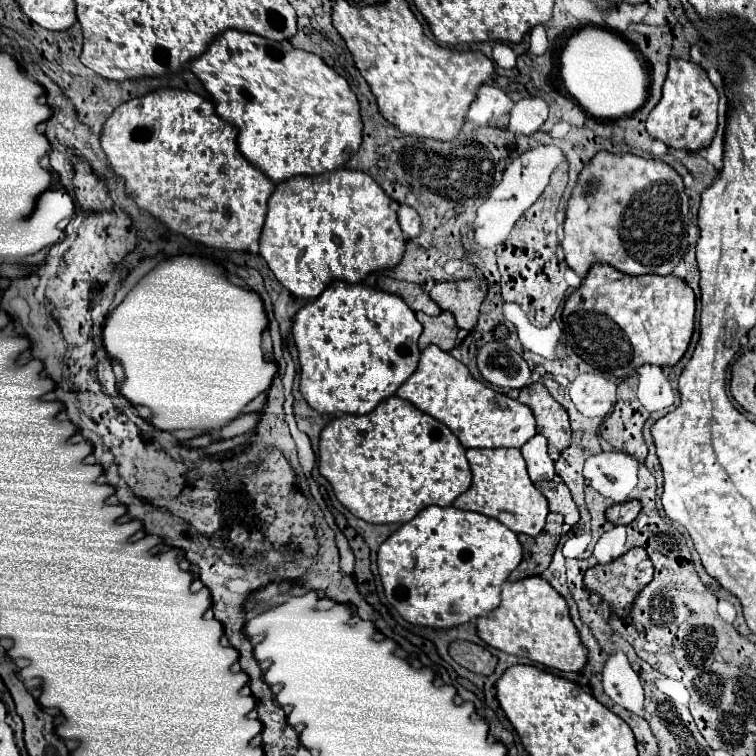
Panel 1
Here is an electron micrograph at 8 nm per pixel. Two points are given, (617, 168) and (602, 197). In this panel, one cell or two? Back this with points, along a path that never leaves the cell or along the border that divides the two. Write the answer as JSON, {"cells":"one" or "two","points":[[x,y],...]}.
{"cells":"one","points":[[609,184]]}

